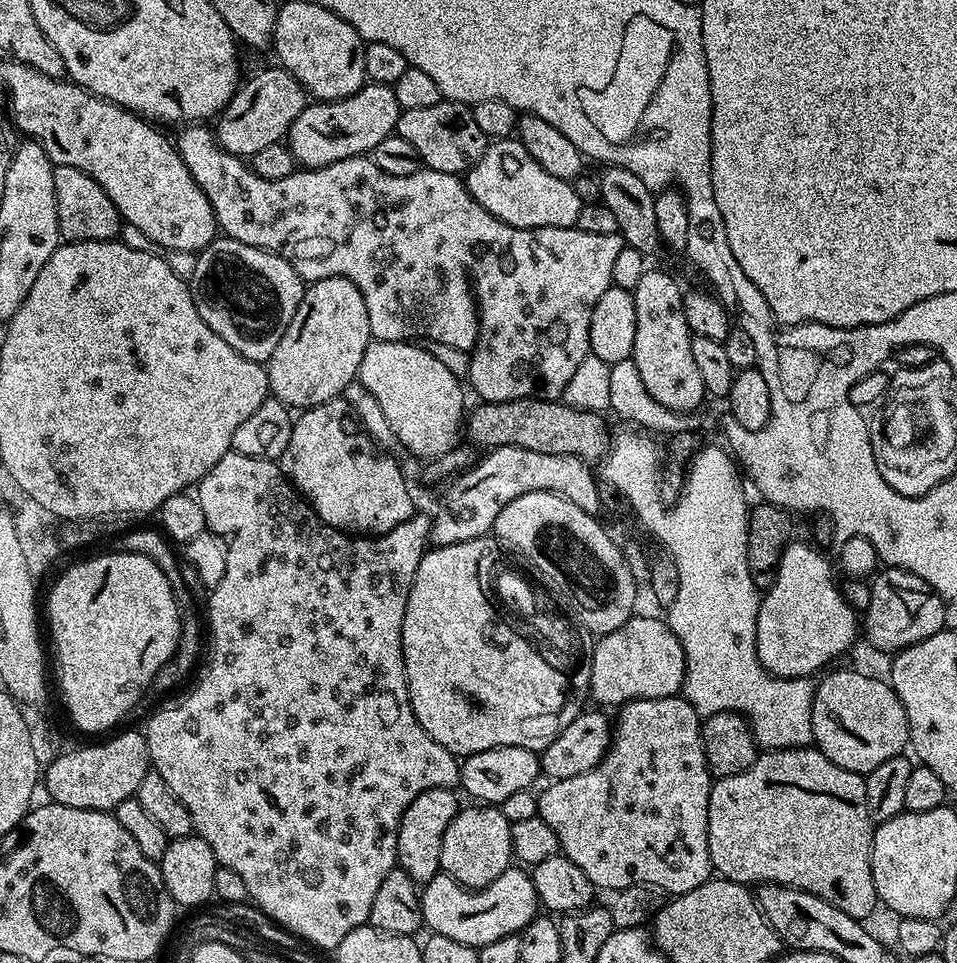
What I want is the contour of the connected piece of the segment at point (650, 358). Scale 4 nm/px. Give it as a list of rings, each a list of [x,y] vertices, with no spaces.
[[[645,270],[638,286],[632,292],[634,315],[637,316],[632,360],[638,366],[642,386],[650,390],[656,402],[662,402],[675,412],[696,412],[699,404],[706,400],[702,373],[694,362],[690,351],[693,334],[686,326],[684,292],[668,272]]]

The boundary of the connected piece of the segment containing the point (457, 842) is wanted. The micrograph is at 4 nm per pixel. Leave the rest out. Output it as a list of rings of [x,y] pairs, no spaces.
[[[472,806],[476,808],[461,807],[456,816],[446,826],[446,834],[442,834],[442,854],[440,855],[440,872],[449,876],[452,880],[457,880],[461,888],[475,890],[490,886],[504,873],[513,863],[512,839],[510,830],[512,823],[500,813],[496,806]]]

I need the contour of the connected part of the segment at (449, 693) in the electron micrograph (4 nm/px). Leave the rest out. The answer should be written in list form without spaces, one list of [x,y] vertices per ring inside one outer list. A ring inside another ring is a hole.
[[[458,542],[450,546],[432,546],[418,562],[406,614],[402,622],[402,655],[408,683],[408,697],[414,714],[434,738],[457,758],[473,756],[482,750],[502,746],[522,746],[537,754],[544,751],[581,712],[576,705],[572,684],[564,681],[560,672],[552,672],[536,652],[528,649],[524,640],[516,640],[504,624],[496,624],[480,588],[476,588],[476,556],[480,544]]]

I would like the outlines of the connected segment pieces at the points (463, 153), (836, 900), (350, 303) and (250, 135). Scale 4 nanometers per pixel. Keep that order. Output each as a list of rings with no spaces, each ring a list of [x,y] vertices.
[[[440,99],[438,106],[426,106],[426,110],[403,110],[396,123],[395,135],[406,138],[418,150],[421,161],[435,172],[467,173],[482,158],[490,143],[482,134],[478,122],[474,122],[471,107],[455,100]]]
[[[812,746],[803,748],[777,748],[764,750],[757,755],[749,768],[742,770],[742,774],[721,776],[715,781],[710,790],[710,806],[708,807],[708,849],[712,859],[712,867],[725,880],[732,880],[736,884],[745,886],[759,886],[761,884],[785,884],[791,888],[801,888],[826,902],[830,906],[838,906],[850,918],[863,921],[870,910],[878,903],[872,877],[872,833],[874,825],[870,814],[866,810],[866,786],[864,776],[858,772],[851,772],[826,758]]]
[[[341,276],[311,281],[305,287],[298,310],[294,310],[294,318],[290,318],[290,326],[286,326],[286,334],[282,334],[282,342],[278,342],[274,354],[266,361],[269,393],[292,410],[313,408],[337,399],[359,377],[362,358],[371,340],[366,302],[354,282]]]
[[[279,66],[268,68],[248,79],[237,89],[224,108],[215,127],[217,143],[235,156],[250,158],[266,146],[279,143],[286,135],[294,118],[307,107],[308,95],[301,84]]]

